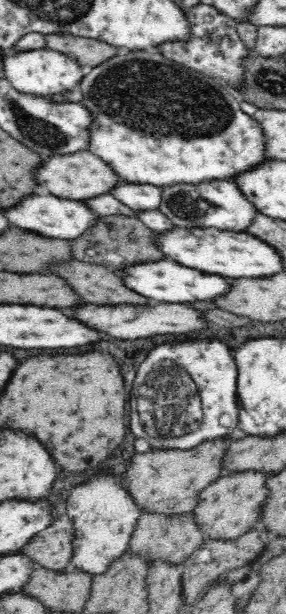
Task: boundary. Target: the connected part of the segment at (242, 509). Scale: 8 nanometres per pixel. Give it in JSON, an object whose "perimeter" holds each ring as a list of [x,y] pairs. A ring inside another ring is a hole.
{"perimeter":[[[255,471],[221,477],[211,487],[206,487],[197,497],[197,507],[191,511],[193,522],[205,538],[235,540],[251,531],[251,525],[255,523],[259,515],[259,505],[267,495],[267,489],[263,487],[263,475]]]}

